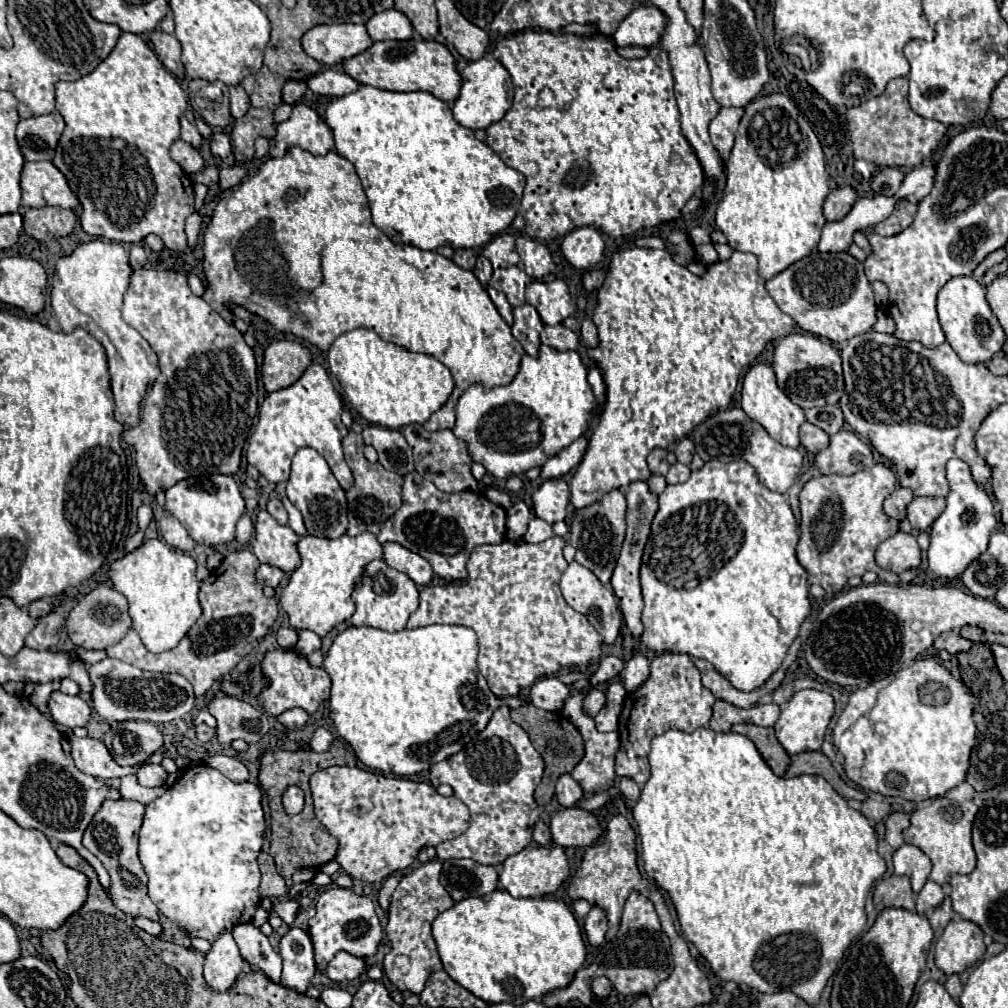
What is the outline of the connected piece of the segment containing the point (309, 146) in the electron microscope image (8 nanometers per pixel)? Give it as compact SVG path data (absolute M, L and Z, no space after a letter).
M303 102L293 106L289 120L277 124L277 134L273 136L269 156L279 158L291 146L301 146L313 154L327 154L333 148L333 130L323 118Z

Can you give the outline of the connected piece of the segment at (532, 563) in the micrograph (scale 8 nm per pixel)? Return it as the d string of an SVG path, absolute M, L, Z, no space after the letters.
M553 536L541 544L511 544L509 540L503 540L499 544L477 546L467 562L467 580L421 588L419 608L411 614L407 628L419 628L429 624L459 624L473 628L479 638L479 672L487 680L491 692L501 698L517 696L519 690L529 688L539 676L551 676L561 668L599 660L603 646L599 632L589 624L583 614L575 612L565 602L559 590L561 572L563 568L567 568L563 548L565 540L561 536Z

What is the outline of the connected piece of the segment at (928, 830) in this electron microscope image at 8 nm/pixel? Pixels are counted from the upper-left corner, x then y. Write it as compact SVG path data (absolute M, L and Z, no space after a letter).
M937 798L931 804L911 814L911 826L903 830L905 842L921 848L933 862L931 880L945 884L951 874L969 874L975 870L975 850L971 844L971 826L977 814L973 800L953 802L949 798Z

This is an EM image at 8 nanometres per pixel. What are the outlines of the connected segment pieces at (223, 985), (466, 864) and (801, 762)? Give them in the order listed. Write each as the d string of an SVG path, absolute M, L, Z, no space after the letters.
M223 930L221 936L211 944L211 950L205 954L205 982L215 990L225 992L231 988L241 968L243 958L233 940L233 934L231 930Z
M469 858L445 860L441 884L455 902L469 896L483 896L497 888L497 870L493 866L475 864Z
M803 752L803 754L793 756L787 770L785 770L785 778L793 778L793 776L799 776L799 774L819 774L819 776L823 776L825 780L829 780L829 784L835 788L835 792L841 794L843 798L849 798L849 800L853 798L853 800L859 800L859 802L867 798L867 794L863 790L851 788L839 778L831 760L823 752Z

